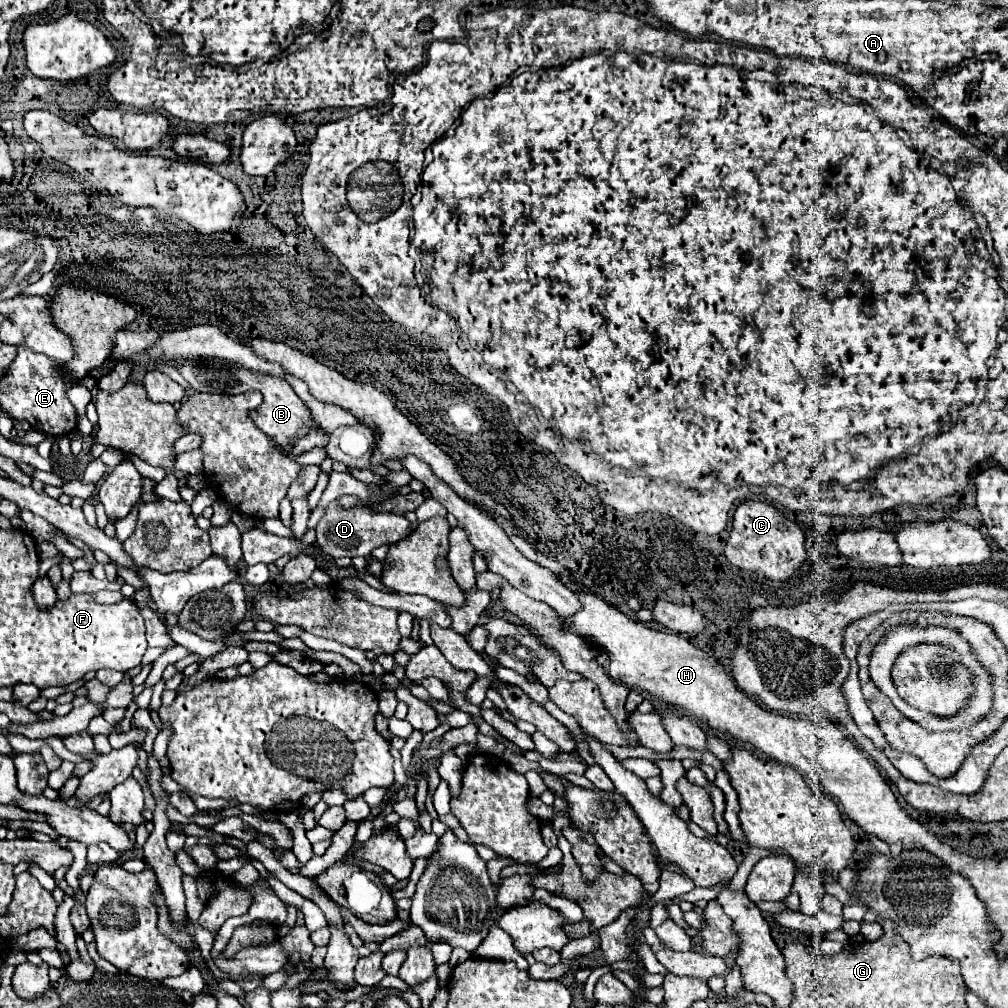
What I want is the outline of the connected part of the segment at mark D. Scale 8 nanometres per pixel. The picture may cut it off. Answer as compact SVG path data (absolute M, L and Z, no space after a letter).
M334 500L324 508L324 516L320 518L320 522L316 526L316 542L334 560L342 558L342 556L348 556L348 558L364 556L366 558L378 546L378 542L388 542L388 538L404 538L408 534L408 530L410 530L410 522L404 516L388 514L388 512L376 514L362 504L342 508L340 502Z

